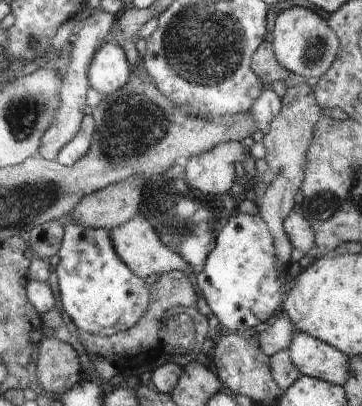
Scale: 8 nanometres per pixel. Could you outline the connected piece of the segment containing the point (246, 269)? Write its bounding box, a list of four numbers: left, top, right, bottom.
[196,212,285,333]

